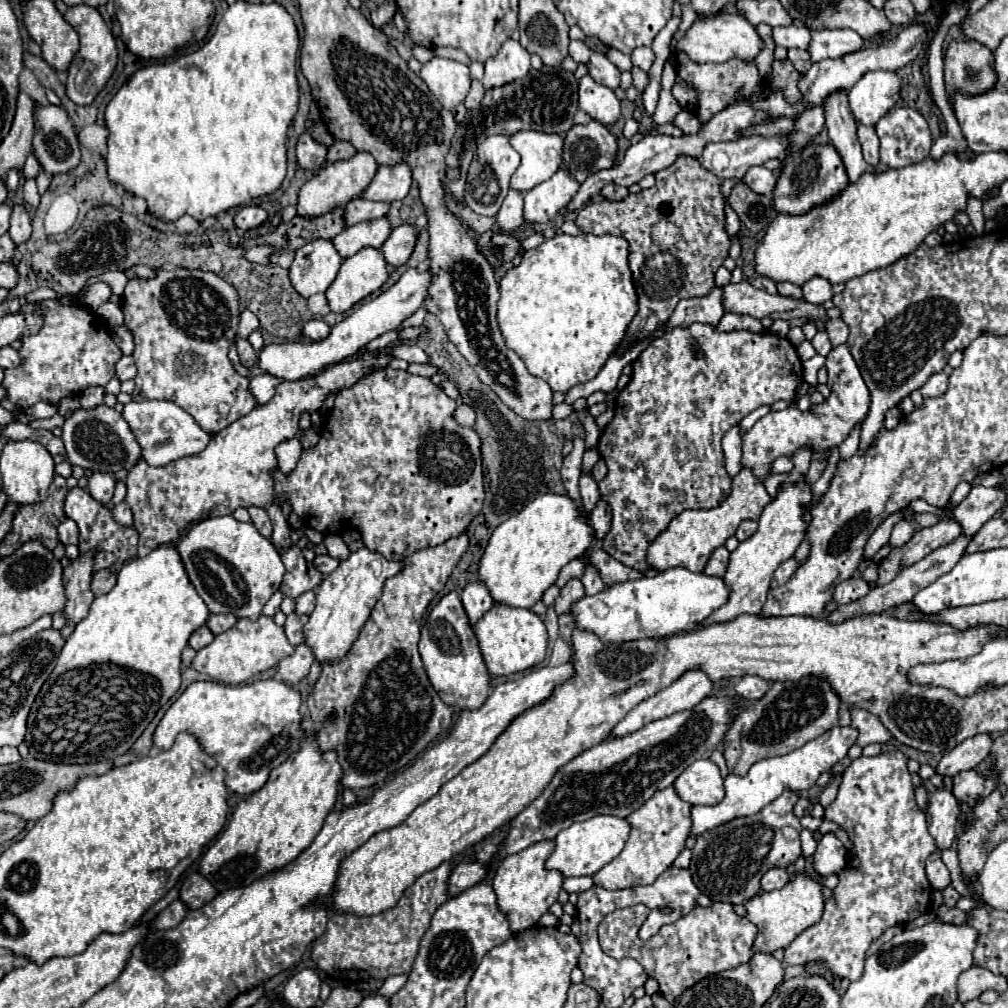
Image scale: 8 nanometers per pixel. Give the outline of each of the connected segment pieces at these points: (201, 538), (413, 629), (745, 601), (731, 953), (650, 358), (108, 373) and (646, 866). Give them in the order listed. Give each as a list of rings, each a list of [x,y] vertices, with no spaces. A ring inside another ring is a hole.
[[[234,516],[208,518],[192,526],[178,542],[182,562],[188,570],[200,598],[212,614],[234,614],[236,618],[258,620],[262,606],[278,590],[284,564],[278,550],[250,522],[238,522]]]
[[[462,532],[458,538],[450,538],[444,544],[418,550],[412,556],[404,558],[402,570],[386,580],[380,600],[376,602],[368,622],[362,626],[360,636],[352,644],[348,654],[336,664],[322,666],[322,674],[306,702],[310,708],[310,718],[316,722],[324,720],[332,712],[336,714],[336,718],[318,734],[318,744],[322,744],[322,750],[338,750],[338,762],[344,768],[342,786],[368,788],[384,782],[388,776],[402,772],[406,766],[410,766],[410,762],[414,762],[414,758],[418,758],[418,754],[422,754],[422,750],[426,750],[430,742],[434,742],[452,726],[454,710],[444,704],[438,692],[432,688],[418,654],[418,620],[422,620],[430,602],[444,588],[448,576],[452,574],[454,566],[460,562],[466,550],[468,534]]]
[[[800,482],[798,486],[794,484],[780,486],[778,496],[764,508],[758,520],[758,532],[748,540],[740,542],[740,546],[730,554],[728,570],[722,578],[726,582],[726,588],[730,590],[728,602],[718,610],[714,610],[714,614],[710,614],[710,618],[706,618],[706,622],[702,622],[702,626],[696,628],[730,622],[740,614],[754,614],[754,616],[760,614],[762,604],[766,602],[766,592],[770,590],[770,578],[774,570],[780,566],[780,562],[794,556],[798,544],[806,536],[806,524],[802,520],[804,510],[800,510],[800,506],[810,504],[810,500],[812,500],[812,492],[804,482]]]
[[[716,902],[710,908],[696,906],[678,922],[662,926],[660,932],[650,940],[638,938],[638,930],[632,930],[632,922],[626,920],[628,912],[632,910],[616,910],[600,922],[600,946],[606,954],[614,958],[636,958],[646,968],[648,976],[654,976],[658,980],[660,992],[670,1002],[676,1002],[682,992],[694,986],[698,980],[722,970],[734,970],[754,956],[752,944],[758,934],[758,928],[748,918],[738,916],[730,904]]]
[[[694,322],[688,328],[668,328],[660,338],[652,338],[632,362],[630,382],[618,394],[616,414],[602,430],[598,442],[598,452],[608,466],[606,478],[598,482],[600,498],[606,498],[612,510],[612,528],[602,540],[602,548],[624,566],[638,572],[648,570],[646,548],[660,532],[668,528],[674,516],[688,508],[716,508],[728,498],[730,476],[724,468],[720,446],[724,432],[764,404],[792,400],[802,382],[802,360],[798,358],[794,346],[788,342],[788,338],[772,336],[770,332],[718,332],[710,324]],[[696,346],[700,354],[694,352]]]
[[[42,300],[38,304],[44,306],[44,324],[38,334],[20,338],[22,348],[18,352],[20,352],[22,364],[16,368],[4,370],[4,380],[2,380],[6,398],[12,400],[22,410],[34,406],[40,400],[56,406],[60,402],[60,398],[78,396],[82,390],[92,388],[92,386],[106,386],[114,378],[114,364],[118,362],[118,358],[122,358],[122,352],[118,350],[116,342],[110,338],[110,330],[106,330],[104,322],[100,322],[100,320],[96,322],[94,314],[88,308],[84,308],[80,304],[66,306],[60,300]]]
[[[672,786],[654,794],[654,798],[650,798],[642,808],[626,818],[628,822],[632,822],[630,838],[624,844],[624,850],[612,862],[592,874],[594,884],[602,886],[604,890],[622,890],[652,884],[666,868],[672,866],[676,856],[684,850],[684,842],[690,834],[690,808],[692,806],[686,804]]]

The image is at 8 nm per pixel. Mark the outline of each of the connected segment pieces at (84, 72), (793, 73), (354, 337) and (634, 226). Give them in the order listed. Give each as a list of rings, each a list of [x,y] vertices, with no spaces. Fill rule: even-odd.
[[[86,4],[70,6],[64,14],[64,20],[80,36],[80,50],[70,64],[66,92],[68,92],[68,98],[76,104],[90,104],[98,96],[98,92],[104,88],[104,84],[108,82],[108,78],[112,76],[112,72],[116,68],[116,42],[114,42],[112,32],[108,30],[106,22],[102,20],[100,12],[92,6],[86,6]]]
[[[774,60],[774,74],[770,80],[770,88],[782,88],[786,92],[788,102],[798,102],[802,98],[798,92],[798,86],[796,86],[798,78],[800,78],[800,72],[792,66],[790,60],[786,60],[786,62]]]
[[[416,268],[406,270],[400,280],[388,288],[386,292],[382,292],[380,296],[356,306],[356,310],[344,318],[342,322],[338,322],[330,336],[326,340],[320,342],[310,342],[310,344],[302,344],[302,342],[290,342],[290,344],[272,344],[266,346],[260,352],[260,368],[270,372],[272,376],[284,378],[284,380],[300,380],[306,374],[314,374],[320,372],[326,364],[332,362],[340,362],[346,356],[358,354],[360,348],[364,348],[370,340],[382,336],[384,332],[390,332],[394,328],[398,328],[408,316],[412,316],[424,302],[426,294],[428,294],[428,286],[430,286],[430,272],[418,272]]]
[[[678,158],[678,162],[670,164],[666,170],[660,170],[654,176],[656,184],[652,188],[642,190],[638,194],[630,194],[622,202],[610,202],[610,200],[590,202],[578,212],[576,218],[576,226],[586,234],[612,234],[628,242],[628,264],[638,294],[638,312],[624,334],[624,340],[628,340],[630,346],[620,348],[616,356],[624,356],[634,344],[642,342],[654,328],[658,328],[664,320],[668,320],[680,300],[706,296],[714,288],[714,272],[722,266],[730,248],[730,238],[724,228],[724,202],[730,190],[742,180],[720,180],[706,168],[702,168],[702,164],[696,158]],[[660,220],[668,220],[680,228],[680,240],[672,248],[668,248],[666,254],[656,254],[656,244],[652,244],[652,226]]]

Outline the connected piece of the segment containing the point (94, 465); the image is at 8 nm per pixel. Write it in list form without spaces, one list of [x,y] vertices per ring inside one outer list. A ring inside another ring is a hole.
[[[104,404],[92,410],[80,408],[72,416],[68,416],[62,428],[62,440],[66,446],[68,462],[86,470],[116,474],[120,470],[134,468],[142,460],[142,448],[136,442],[136,436],[132,434],[128,422],[122,418],[120,412]]]

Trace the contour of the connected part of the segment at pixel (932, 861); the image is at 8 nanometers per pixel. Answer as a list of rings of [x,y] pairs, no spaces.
[[[940,852],[930,854],[930,858],[926,860],[926,876],[934,890],[944,890],[946,886],[950,886],[950,872],[942,862]]]

